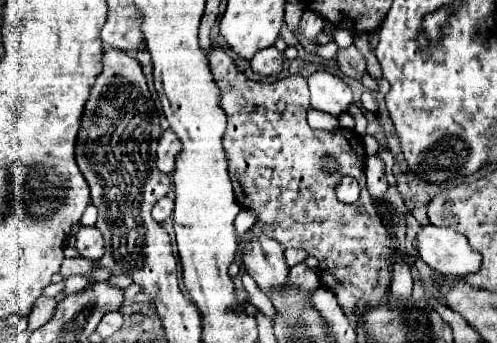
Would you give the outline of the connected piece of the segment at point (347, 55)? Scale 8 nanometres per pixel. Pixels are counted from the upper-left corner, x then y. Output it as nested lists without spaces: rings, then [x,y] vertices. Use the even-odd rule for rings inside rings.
[[[351,44],[349,48],[341,48],[339,54],[337,54],[337,62],[339,62],[339,68],[345,76],[361,82],[365,70],[367,70],[367,64],[365,64],[365,58],[357,50],[355,44]]]

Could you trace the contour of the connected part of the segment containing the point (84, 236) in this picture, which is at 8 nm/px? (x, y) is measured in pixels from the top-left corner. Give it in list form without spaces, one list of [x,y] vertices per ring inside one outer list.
[[[83,228],[77,232],[77,252],[81,258],[87,260],[99,260],[105,254],[105,244],[101,238],[101,232],[93,228]]]

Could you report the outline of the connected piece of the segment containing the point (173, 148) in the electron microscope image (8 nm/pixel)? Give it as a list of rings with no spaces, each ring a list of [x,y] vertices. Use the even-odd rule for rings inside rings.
[[[165,130],[159,142],[159,148],[157,148],[157,168],[163,174],[171,174],[175,168],[175,158],[179,156],[181,150],[183,146],[177,134],[173,134],[173,130]]]

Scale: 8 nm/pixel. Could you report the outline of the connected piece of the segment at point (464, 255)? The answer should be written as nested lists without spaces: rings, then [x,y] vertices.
[[[433,224],[421,226],[415,246],[427,266],[457,276],[467,276],[481,270],[481,254],[473,250],[463,234],[451,228],[437,228]]]

